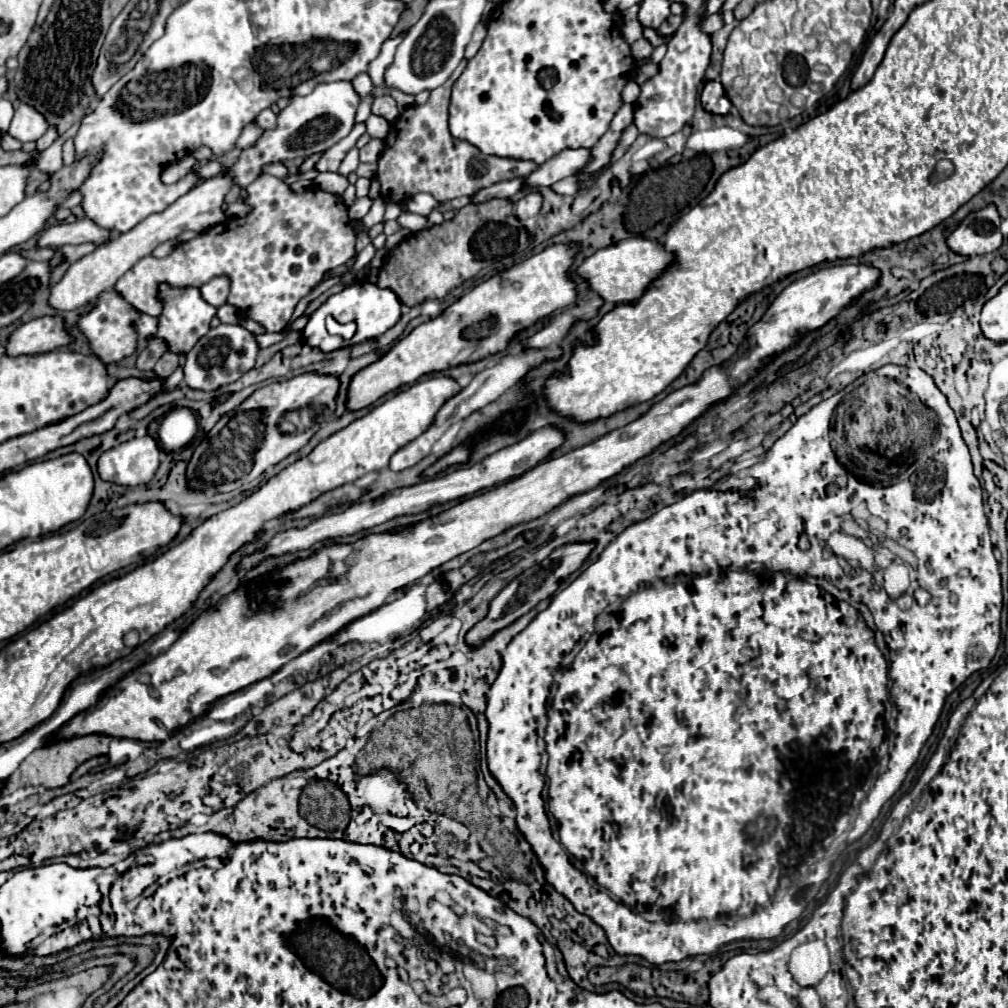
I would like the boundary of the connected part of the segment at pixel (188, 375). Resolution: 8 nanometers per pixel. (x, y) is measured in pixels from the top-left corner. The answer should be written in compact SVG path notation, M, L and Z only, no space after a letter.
M219 325L215 329L209 329L207 335L203 335L195 347L187 353L185 361L185 383L191 389L199 391L215 391L221 385L237 381L243 373L255 367L257 357L257 343L253 339L253 333L249 333L241 325Z

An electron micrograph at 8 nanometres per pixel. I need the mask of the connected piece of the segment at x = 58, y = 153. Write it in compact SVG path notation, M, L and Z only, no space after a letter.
M80 123L68 129L61 137L58 137L40 156L37 168L46 174L52 175L63 167L62 146L70 137L74 137Z

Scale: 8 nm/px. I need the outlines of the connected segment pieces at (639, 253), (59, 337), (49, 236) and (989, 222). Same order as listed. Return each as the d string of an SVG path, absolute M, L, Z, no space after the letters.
M629 237L619 243L613 243L609 247L603 247L595 251L591 257L587 257L579 267L577 275L589 283L589 287L603 299L611 303L621 303L621 301L633 301L641 297L645 291L645 285L669 265L673 255L663 249L659 241L649 241L643 237Z
M41 317L19 325L7 341L7 355L33 355L47 353L61 345L67 345L71 337L63 329L61 317Z
M81 219L75 223L55 223L55 225L45 227L37 237L37 245L39 247L63 247L63 245L79 245L87 241L103 243L113 235L115 231L101 229L93 225L93 221Z
M995 205L969 213L959 227L947 237L951 251L959 255L985 255L1001 247L1003 235L999 231L999 213Z

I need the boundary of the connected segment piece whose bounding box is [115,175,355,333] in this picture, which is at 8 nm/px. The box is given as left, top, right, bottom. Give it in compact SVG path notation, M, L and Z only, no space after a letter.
M261 175L257 181L253 181L253 185L249 185L247 189L247 197L243 199L243 203L251 207L251 211L245 217L227 219L199 233L191 241L179 243L171 251L171 255L163 259L155 259L151 255L143 257L117 281L115 289L123 297L127 297L141 313L157 317L161 315L165 305L159 295L159 285L167 283L173 289L201 287L205 281L213 277L227 275L231 279L227 303L237 307L247 319L253 319L259 325L263 325L267 333L281 331L283 327L287 327L297 303L323 281L325 273L339 265L345 265L355 255L353 221L347 217L347 207L339 195L327 193L317 187L307 189L305 193L295 193L283 179L277 179L273 175Z

